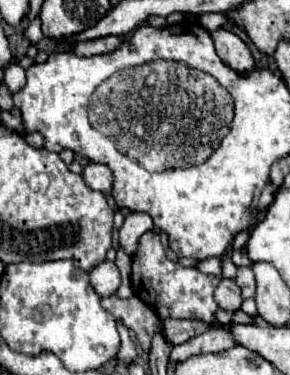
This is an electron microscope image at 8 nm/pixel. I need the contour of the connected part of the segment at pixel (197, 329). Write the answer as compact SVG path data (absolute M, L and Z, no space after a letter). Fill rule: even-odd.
M162 319L162 331L166 333L166 339L172 345L180 345L182 341L188 341L206 329L214 327L218 323L204 323L196 319Z

